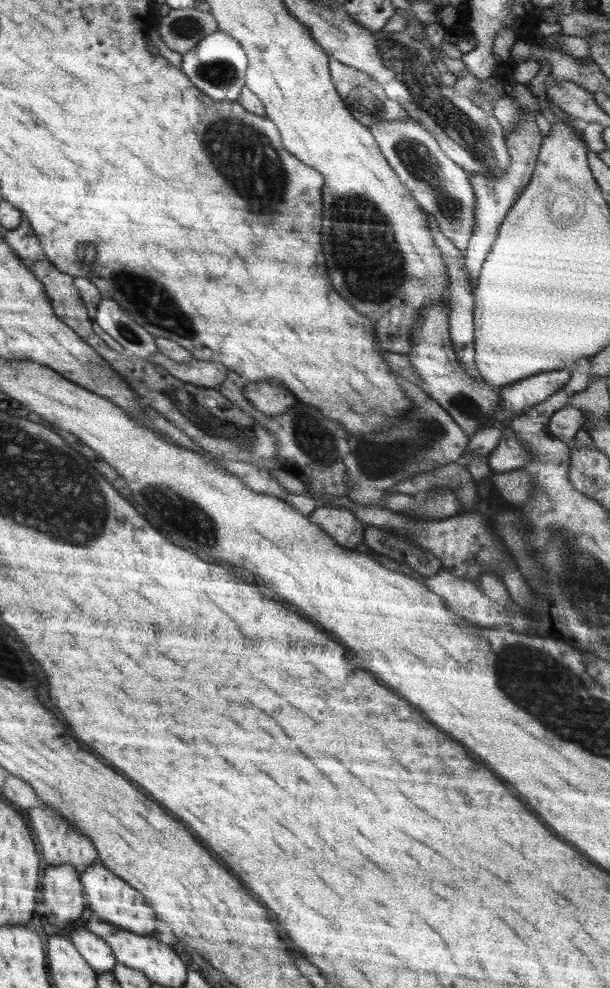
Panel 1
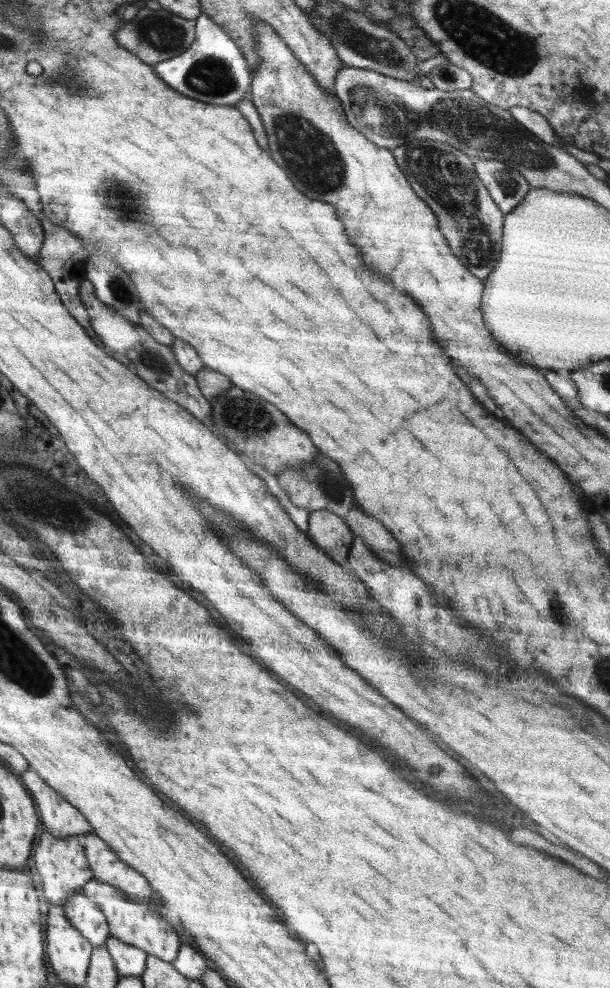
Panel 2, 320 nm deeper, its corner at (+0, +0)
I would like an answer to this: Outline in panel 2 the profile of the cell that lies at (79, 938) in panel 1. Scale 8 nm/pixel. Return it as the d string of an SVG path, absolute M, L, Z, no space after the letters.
M76 891L76 896L70 896L68 902L62 906L68 920L89 941L92 946L102 946L110 936L109 926L104 913L90 900L84 896L84 891Z

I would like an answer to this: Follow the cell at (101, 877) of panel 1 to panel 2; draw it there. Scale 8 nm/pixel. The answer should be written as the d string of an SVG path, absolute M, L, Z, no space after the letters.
M90 833L84 838L84 848L87 855L87 860L90 864L91 869L95 872L93 878L105 883L114 885L124 892L124 896L127 896L132 901L138 902L138 904L146 904L152 898L153 888L151 883L147 880L140 871L132 868L126 864L124 860L120 859L118 854L110 847L110 845L102 840L100 837L95 836L94 833Z

